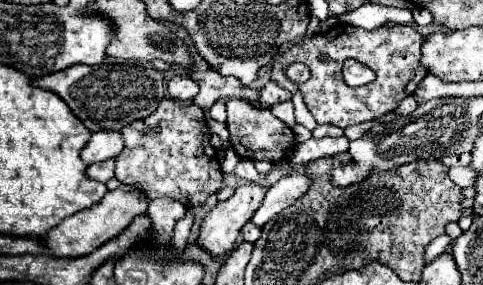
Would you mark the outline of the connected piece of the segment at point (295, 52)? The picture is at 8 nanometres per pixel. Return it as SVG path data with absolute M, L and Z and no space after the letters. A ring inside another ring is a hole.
M338 23L330 31L316 33L290 47L286 53L282 53L274 63L272 81L276 81L276 85L280 85L290 93L300 89L308 111L320 125L330 123L346 129L348 125L382 117L394 111L404 97L414 95L418 83L426 77L426 69L420 65L420 45L422 45L422 35L410 25L382 25L378 29L366 31L362 27ZM320 55L328 55L328 63L324 63ZM346 59L354 59L368 65L372 71L376 71L378 75L376 81L362 87L348 87L340 71ZM296 61L306 63L310 67L312 71L310 81L292 83L286 79L284 69Z

